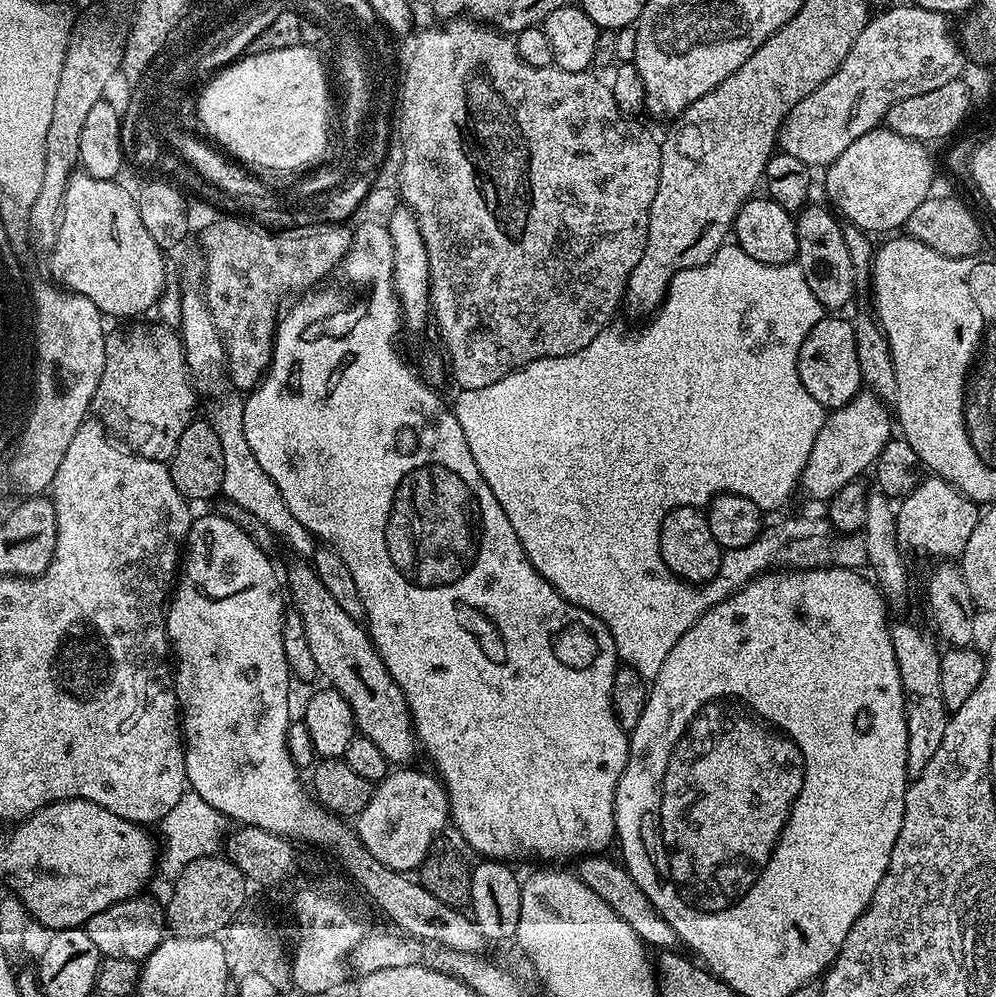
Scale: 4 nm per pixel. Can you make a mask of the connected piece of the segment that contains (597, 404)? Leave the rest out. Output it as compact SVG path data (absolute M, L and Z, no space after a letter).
M726 242L701 268L691 268L674 274L664 301L656 309L654 315L649 319L653 320L645 328L640 328L637 332L623 332L622 329L616 328L617 326L609 326L598 334L598 338L594 342L590 342L590 346L582 346L582 350L578 350L574 354L566 354L558 358L542 358L530 362L524 368L506 374L506 378L498 378L498 382L490 382L490 386L482 386L482 390L461 391L456 404L454 403L458 426L462 426L462 434L466 434L466 446L470 446L470 454L474 458L482 478L486 478L486 486L490 486L494 498L498 498L498 506L502 506L502 510L506 510L506 518L510 518L510 526L514 526L514 534L518 534L518 542L522 542L522 550L526 550L526 558L530 558L534 570L538 570L538 574L542 574L542 578L546 578L546 582L550 582L550 586L554 586L554 590L558 590L562 599L570 601L575 608L581 608L594 614L608 627L614 638L617 657L627 667L633 668L645 682L655 680L658 670L662 670L662 662L666 662L666 654L670 654L670 650L674 650L674 642L678 642L678 638L682 638L682 634L686 634L686 630L690 630L694 626L694 622L698 622L698 618L703 612L708 611L712 605L720 603L720 587L714 582L709 582L697 590L693 585L678 579L666 566L666 562L662 562L660 553L662 522L666 518L666 514L670 514L670 510L682 506L691 506L691 508L707 506L712 503L713 498L722 492L742 494L746 498L750 498L750 502L757 504L765 513L782 507L795 492L798 492L800 476L810 458L810 450L814 450L814 442L818 438L818 432L822 430L826 415L826 409L818 402L814 402L814 398L806 390L806 386L802 386L802 378L798 376L798 352L802 342L806 342L806 334L810 334L810 330L825 314L826 309L818 302L818 298L814 298L810 286L806 286L806 274L802 274L799 263L767 264L758 262L758 258L750 258L750 254L746 254L742 249L736 247L735 243Z

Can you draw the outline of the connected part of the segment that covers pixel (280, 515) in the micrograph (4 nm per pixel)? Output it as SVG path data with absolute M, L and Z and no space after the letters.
M224 396L221 400L212 400L208 404L206 419L214 434L218 434L218 442L222 445L222 458L224 459L224 477L220 487L223 499L233 500L250 514L255 514L261 522L266 522L270 530L281 541L284 540L297 552L297 557L308 558L314 552L314 537L309 534L290 514L282 494L278 494L278 486L258 466L258 458L254 458L254 450L250 450L250 442L246 442L246 430L244 429L244 400L236 396Z

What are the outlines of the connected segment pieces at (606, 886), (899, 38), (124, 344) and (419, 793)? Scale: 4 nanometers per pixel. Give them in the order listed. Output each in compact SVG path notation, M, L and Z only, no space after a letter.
M604 854L583 857L579 861L580 880L586 882L586 886L590 886L590 890L594 890L594 894L598 894L598 898L602 898L602 902L606 902L606 906L610 906L610 910L614 910L614 914L618 914L618 918L622 918L622 922L626 922L626 926L630 926L630 930L634 930L634 934L638 934L638 938L643 940L649 949L675 949L678 941L674 934L674 926L670 926L670 922L666 922L666 918L662 918L662 914L658 914L658 910L654 910L650 898L646 898L646 894L642 894L638 882L634 882L634 878L630 878L628 869L624 867L623 863L616 861L615 864L614 861L607 860L608 858Z
M915 2L877 11L862 34L854 38L850 54L846 54L836 73L790 110L778 133L779 147L809 169L827 169L850 142L877 127L896 102L937 90L957 79L966 56L952 37L948 21L947 15L920 8Z
M134 322L131 323L134 325L128 328L114 331L111 329L105 335L106 366L103 367L93 405L95 411L98 410L97 415L105 429L122 438L129 451L135 452L137 456L166 462L172 458L174 450L177 449L182 431L195 419L196 396L190 386L192 380L187 369L187 356L180 334L162 324L140 323L144 322Z
M412 766L389 771L386 779L373 787L370 802L354 820L354 831L360 841L390 870L411 873L419 869L428 851L437 843L444 824L449 823L448 793L435 775L415 772Z

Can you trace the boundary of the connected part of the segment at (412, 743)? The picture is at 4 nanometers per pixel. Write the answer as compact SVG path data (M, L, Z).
M296 562L288 572L286 588L292 591L294 611L302 618L305 626L306 640L310 646L317 670L327 683L339 690L342 698L350 702L350 710L354 710L356 727L359 735L370 738L382 754L386 754L389 765L404 766L415 752L418 752L416 732L412 728L412 715L408 713L408 703L394 678L390 678L390 670L382 662L382 658L372 645L367 631L334 602L334 594L326 590L320 581L315 567L308 562Z

